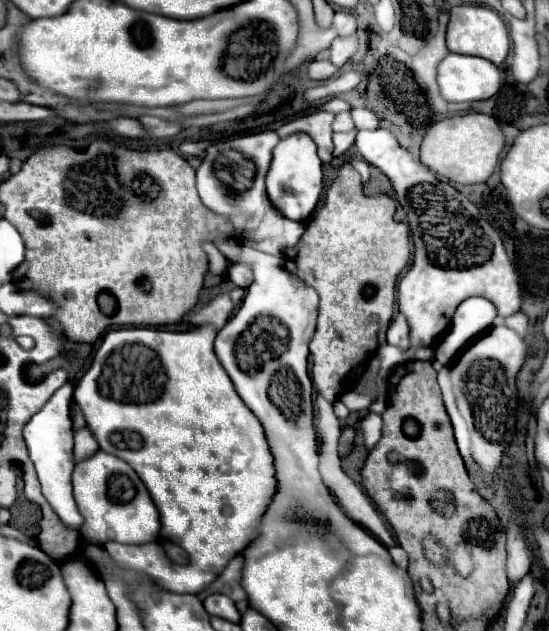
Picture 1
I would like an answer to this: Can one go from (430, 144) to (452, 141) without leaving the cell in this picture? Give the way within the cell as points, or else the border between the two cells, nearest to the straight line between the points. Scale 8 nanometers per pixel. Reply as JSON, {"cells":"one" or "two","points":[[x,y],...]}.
{"cells":"one","points":[[441,143]]}

